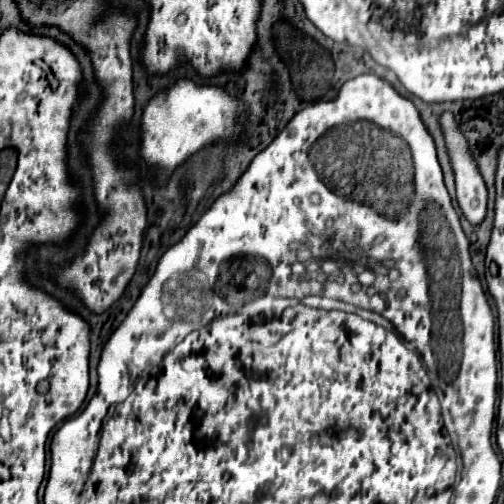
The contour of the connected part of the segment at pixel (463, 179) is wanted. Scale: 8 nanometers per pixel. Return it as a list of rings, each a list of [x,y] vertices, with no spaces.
[[[445,112],[441,116],[441,126],[445,132],[447,148],[451,154],[451,166],[455,172],[457,182],[457,202],[461,206],[463,216],[473,224],[479,226],[485,220],[487,214],[487,188],[485,182],[477,170],[473,152],[455,122],[455,116],[451,112]]]

